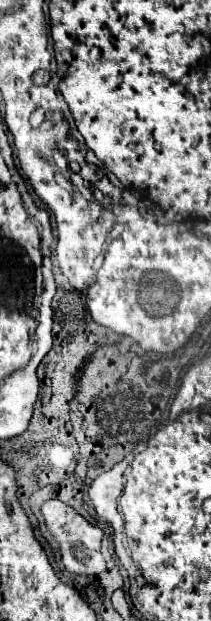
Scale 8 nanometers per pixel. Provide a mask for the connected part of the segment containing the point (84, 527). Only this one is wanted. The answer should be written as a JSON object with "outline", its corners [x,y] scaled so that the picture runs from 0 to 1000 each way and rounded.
{"outline":[[[237,804],[199,813],[199,829],[218,836],[227,852],[246,855],[246,862],[265,865],[284,887],[294,887],[294,907],[332,923],[360,926],[474,926],[502,916],[493,897],[474,890],[474,871],[483,871],[483,852],[417,842],[379,826],[360,826],[332,813],[275,807],[275,804]]]}

